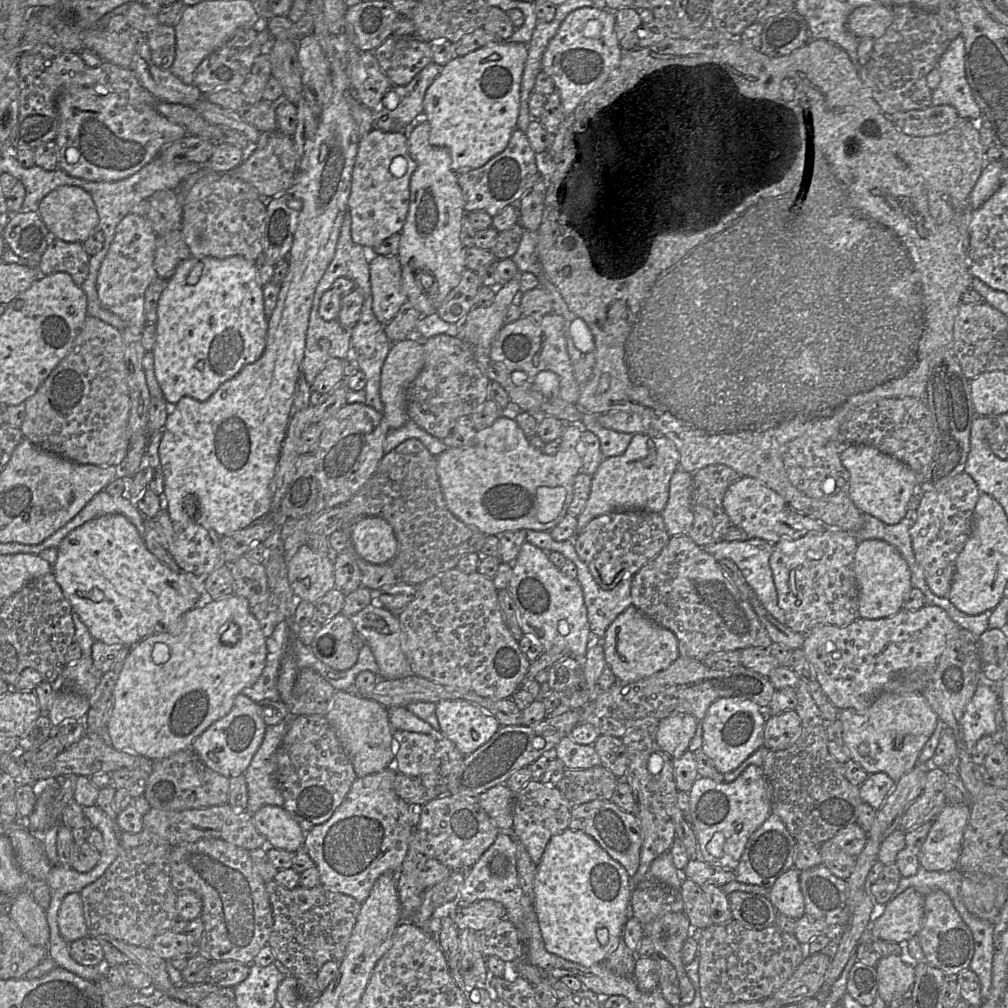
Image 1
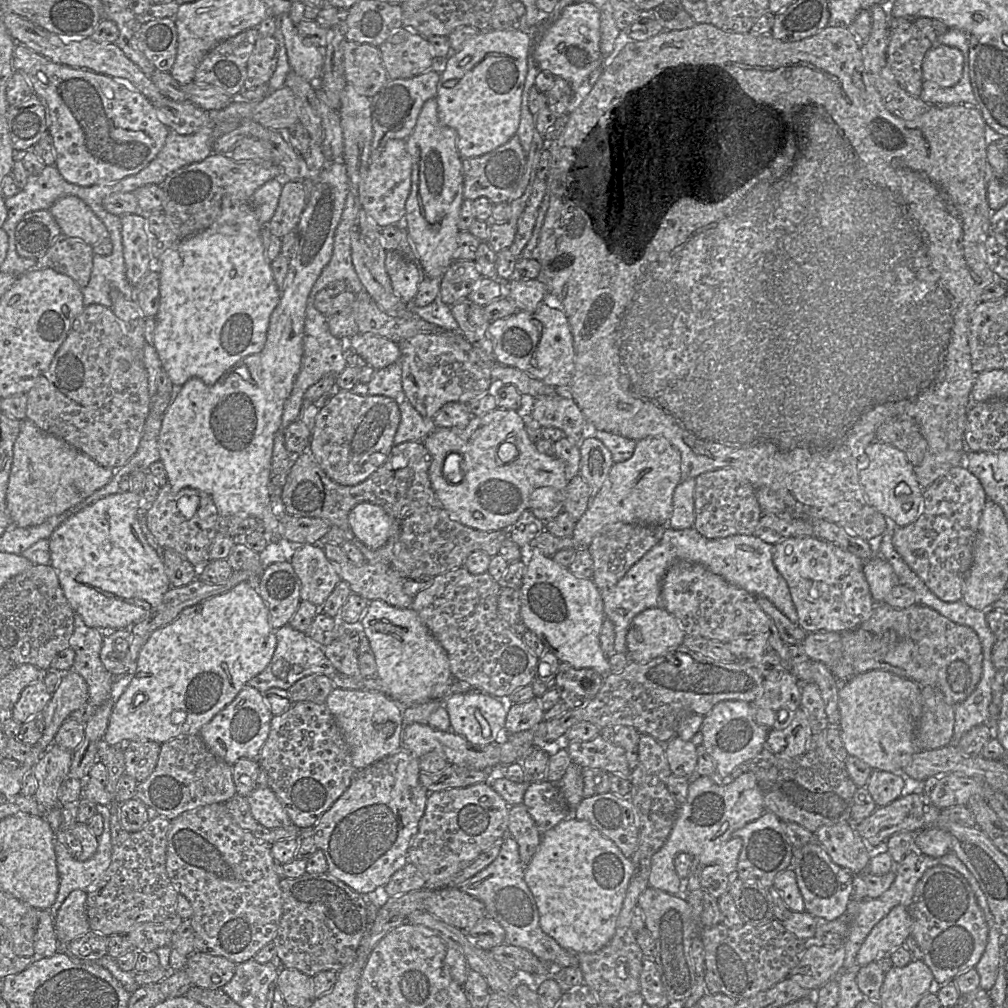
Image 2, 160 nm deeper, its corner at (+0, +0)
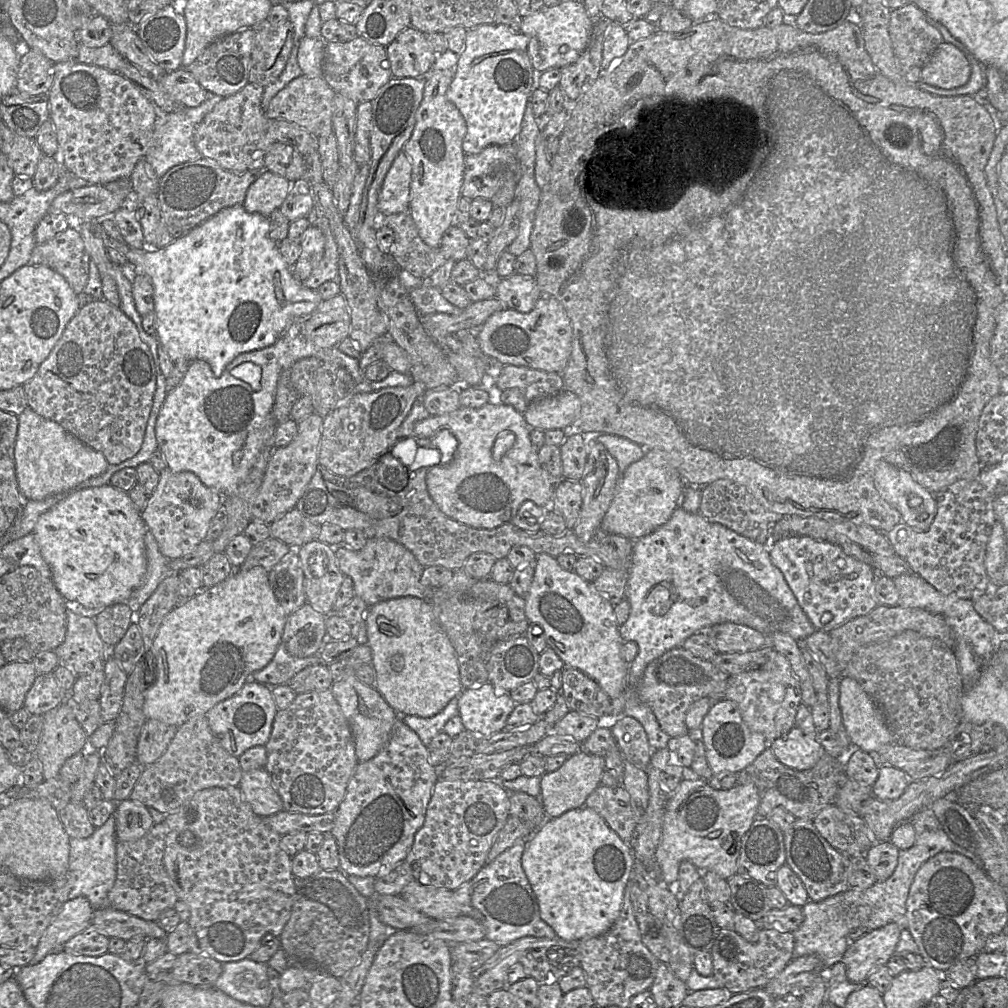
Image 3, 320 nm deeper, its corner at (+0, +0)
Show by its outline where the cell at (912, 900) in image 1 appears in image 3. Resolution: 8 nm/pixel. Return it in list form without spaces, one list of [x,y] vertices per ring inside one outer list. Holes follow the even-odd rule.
[[[889,923],[850,944],[843,958],[848,980],[865,984],[871,972],[885,966],[895,955],[901,932],[898,924]]]

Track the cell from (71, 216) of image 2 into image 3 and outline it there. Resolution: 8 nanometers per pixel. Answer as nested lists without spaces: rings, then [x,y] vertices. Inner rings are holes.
[[[243,205],[227,207],[208,218],[184,236],[176,239],[163,248],[157,248],[144,241],[142,249],[134,249],[129,245],[121,244],[119,241],[111,238],[107,233],[102,233],[105,248],[113,248],[121,252],[127,261],[134,264],[140,271],[145,273],[151,280],[154,287],[154,312],[156,315],[156,337],[161,346],[168,353],[171,361],[193,361],[196,359],[205,360],[209,363],[215,377],[220,377],[227,365],[231,363],[238,355],[260,350],[273,345],[279,337],[281,337],[290,327],[294,320],[304,319],[312,314],[319,304],[322,302],[321,295],[318,290],[310,289],[302,282],[297,280],[292,272],[292,268],[286,263],[279,252],[279,243],[269,236],[269,219],[258,213],[247,212]],[[279,274],[281,290],[284,296],[283,300],[279,300],[275,294],[274,277]]]

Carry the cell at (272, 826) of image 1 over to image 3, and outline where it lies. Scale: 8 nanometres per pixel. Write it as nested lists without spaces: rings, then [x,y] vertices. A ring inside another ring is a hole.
[[[265,768],[243,772],[239,788],[252,811],[260,817],[269,817],[283,810],[281,798]]]

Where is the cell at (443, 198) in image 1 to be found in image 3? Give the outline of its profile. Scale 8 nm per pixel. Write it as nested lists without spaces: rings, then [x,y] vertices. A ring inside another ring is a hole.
[[[453,69],[431,70],[425,74],[426,83],[416,111],[415,126],[403,147],[412,165],[409,210],[421,239],[433,248],[440,246],[444,232],[453,224],[465,168],[462,142],[467,132],[466,122],[446,96],[453,76]]]

